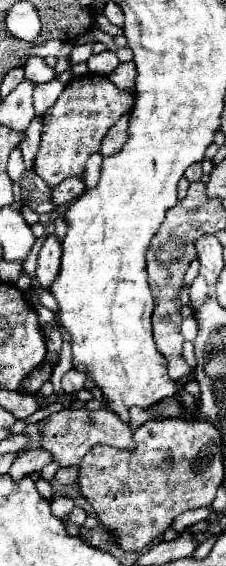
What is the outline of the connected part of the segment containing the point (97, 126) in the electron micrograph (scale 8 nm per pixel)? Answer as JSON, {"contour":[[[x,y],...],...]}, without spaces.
{"contour":[[[90,73],[74,77],[42,117],[42,141],[34,161],[36,175],[42,177],[48,187],[56,187],[68,177],[80,177],[84,173],[86,159],[100,149],[100,141],[106,131],[128,113],[132,103],[134,97],[126,91],[120,91],[104,75]]]}

